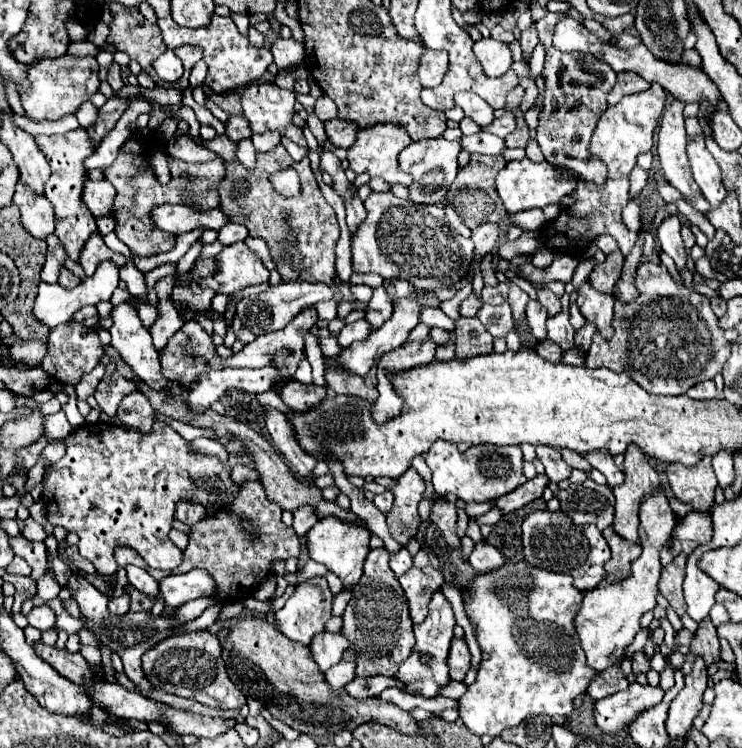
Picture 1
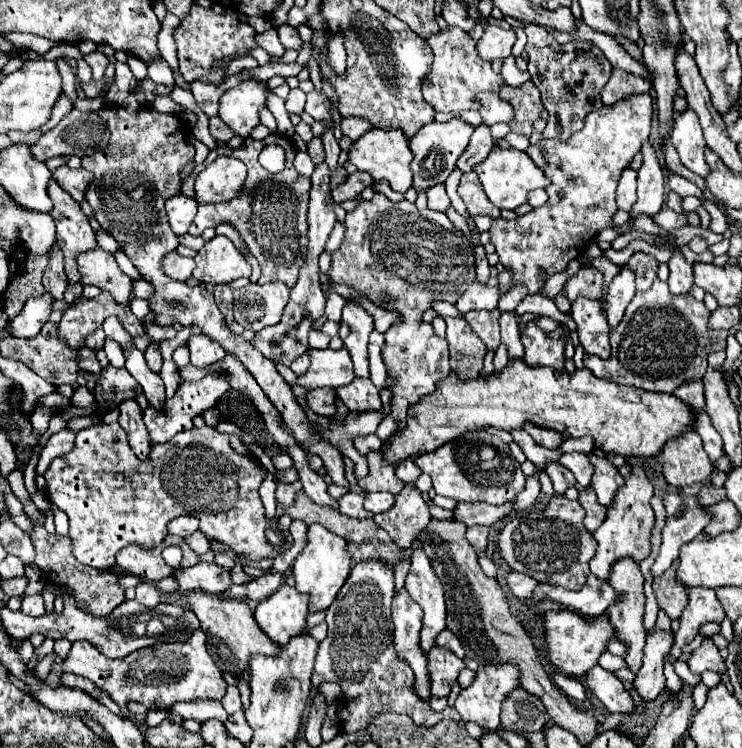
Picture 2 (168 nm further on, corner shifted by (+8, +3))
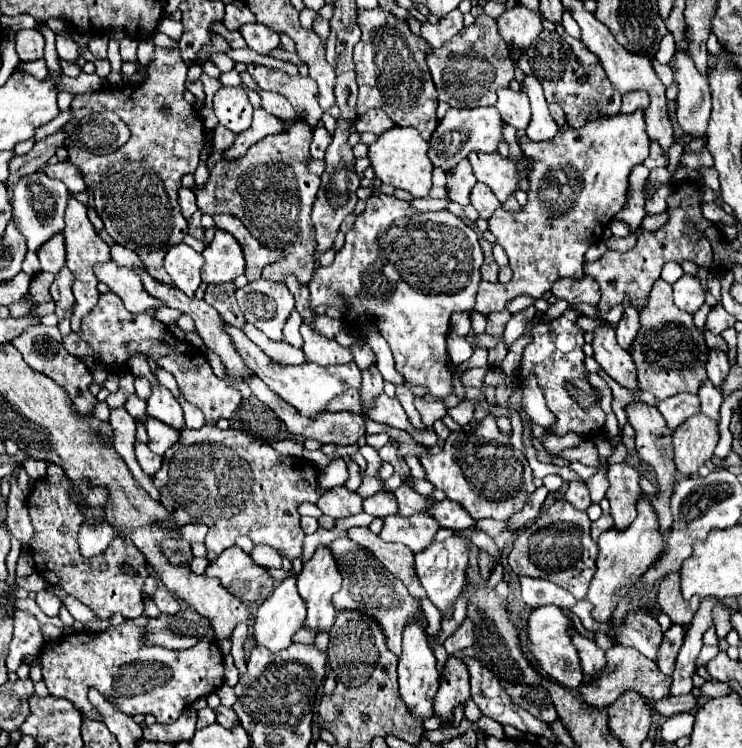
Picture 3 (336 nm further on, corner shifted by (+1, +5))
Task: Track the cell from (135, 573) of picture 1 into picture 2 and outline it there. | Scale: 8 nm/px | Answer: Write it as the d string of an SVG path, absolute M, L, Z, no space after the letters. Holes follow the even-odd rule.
M142 580L138 586L136 586L136 600L140 604L144 604L146 608L154 608L158 602L160 602L160 594L156 590L156 586L152 582L146 582Z

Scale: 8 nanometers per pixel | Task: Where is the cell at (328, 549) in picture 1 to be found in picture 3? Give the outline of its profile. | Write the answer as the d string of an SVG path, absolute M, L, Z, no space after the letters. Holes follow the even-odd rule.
M319 546L311 560L303 564L301 574L297 576L297 590L305 602L307 618L303 628L319 634L329 632L335 622L335 608L331 596L341 588L341 574L329 550Z

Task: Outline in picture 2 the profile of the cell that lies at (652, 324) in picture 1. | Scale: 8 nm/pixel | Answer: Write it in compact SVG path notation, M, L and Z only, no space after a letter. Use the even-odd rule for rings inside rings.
M656 278L650 290L636 292L622 322L618 328L612 328L610 360L584 356L584 366L598 378L610 378L616 384L628 384L652 392L674 392L686 382L702 380L708 368L708 356L726 348L726 330L708 330L706 336L708 318L704 302L698 302L692 296L674 296L670 294L668 284Z

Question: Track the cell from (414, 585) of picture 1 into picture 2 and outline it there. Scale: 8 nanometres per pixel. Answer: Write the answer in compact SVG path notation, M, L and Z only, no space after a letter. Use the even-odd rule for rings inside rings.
M402 588L392 600L392 620L394 620L396 652L414 670L416 694L424 702L428 702L430 674L426 668L426 654L418 646L418 632L422 628L422 608L414 600L410 600L406 588Z

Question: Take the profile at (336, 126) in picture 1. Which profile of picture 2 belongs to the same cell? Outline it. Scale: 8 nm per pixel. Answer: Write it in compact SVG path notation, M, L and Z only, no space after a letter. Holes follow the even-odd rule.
M344 116L340 120L340 128L342 128L342 134L348 136L352 142L358 140L366 130L372 128L372 124L364 118L356 118L356 116Z

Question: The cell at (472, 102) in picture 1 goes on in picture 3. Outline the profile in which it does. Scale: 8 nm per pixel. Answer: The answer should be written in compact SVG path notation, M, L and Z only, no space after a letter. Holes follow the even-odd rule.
M511 88L499 90L499 100L497 108L503 116L503 120L515 128L527 128L531 110L529 110L529 98L525 92L515 92Z

